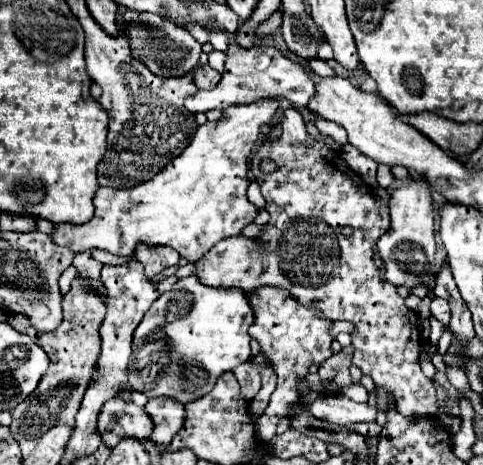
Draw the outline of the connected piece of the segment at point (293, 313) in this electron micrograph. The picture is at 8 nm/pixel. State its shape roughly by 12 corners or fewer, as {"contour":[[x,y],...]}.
{"contour":[[288,290],[248,292],[248,334],[278,384],[256,420],[264,444],[296,382],[332,354],[332,322]]}

